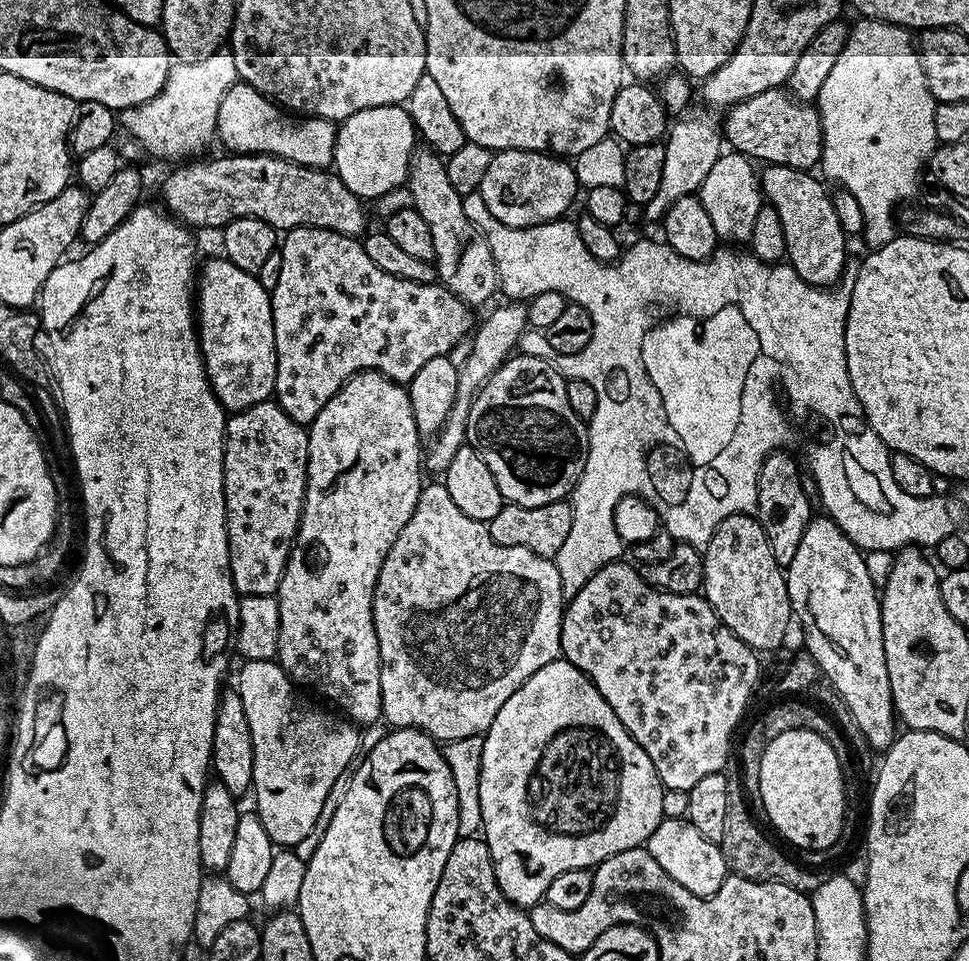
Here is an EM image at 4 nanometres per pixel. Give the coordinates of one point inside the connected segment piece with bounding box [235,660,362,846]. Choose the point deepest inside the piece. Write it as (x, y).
(299, 752)

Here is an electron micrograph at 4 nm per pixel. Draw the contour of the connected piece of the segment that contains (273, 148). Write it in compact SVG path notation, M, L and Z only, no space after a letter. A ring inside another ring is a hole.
M237 82L226 90L222 104L218 106L216 136L232 154L259 154L281 156L307 168L327 169L336 159L337 125L320 116L297 118L279 104L273 104L254 86Z

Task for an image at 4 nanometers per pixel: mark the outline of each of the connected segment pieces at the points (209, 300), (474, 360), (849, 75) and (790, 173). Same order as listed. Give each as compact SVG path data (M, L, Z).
M226 258L220 260L203 261L202 267L198 272L198 287L194 292L194 315L196 317L196 326L200 337L200 353L204 355L204 369L208 375L210 386L214 390L214 394L218 398L218 402L229 413L241 412L250 406L254 406L258 402L269 399L276 391L276 343L274 342L274 318L272 317L272 297L268 291L262 286L259 275L247 272L246 270L238 270L238 266L234 266L234 262L230 262Z
M508 302L508 305L492 311L481 325L480 323L477 325L471 337L473 342L472 353L460 367L458 391L455 395L454 406L451 407L442 430L433 437L430 453L428 451L425 453L424 466L427 471L429 469L436 474L442 474L448 468L454 454L465 445L467 441L465 434L466 418L469 416L470 406L476 392L489 380L490 374L498 366L504 364L504 361L515 351L514 346L523 332L527 331L527 325L527 305L522 302Z
M864 18L859 22L861 24L851 25L846 50L838 54L838 62L834 62L834 70L830 70L814 104L820 113L824 135L824 154L818 165L819 171L824 171L825 181L833 180L836 186L858 198L864 219L862 240L873 249L886 246L886 242L898 235L894 213L908 202L903 200L915 194L916 183L919 185L922 180L922 169L938 147L934 134L934 110L938 102L926 86L926 74L922 70L917 45L913 37L912 40L908 37L911 36L909 29L884 20Z
M781 164L765 167L763 171L758 176L762 196L774 210L778 210L778 218L782 218L787 263L806 283L815 288L832 288L845 275L849 241L838 222L838 214L834 214L829 189L824 189L825 181L815 180L811 171L799 172Z

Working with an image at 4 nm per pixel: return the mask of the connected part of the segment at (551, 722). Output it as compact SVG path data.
M561 658L542 666L538 674L534 674L523 686L514 690L514 694L510 694L509 700L506 701L506 706L498 710L498 718L494 718L487 732L483 733L483 738L482 774L478 784L478 802L482 806L482 822L484 823L482 839L488 843L498 886L504 892L505 898L521 910L530 910L535 904L541 903L550 882L554 882L558 874L566 874L566 870L571 868L592 870L606 858L622 850L647 845L651 834L665 818L662 810L662 794L665 787L654 770L654 762L650 762L646 750L638 746L638 742L629 734L626 726L618 722L618 714L610 710L606 698L602 698L602 694L592 685L591 678L582 670L578 670L569 660Z

